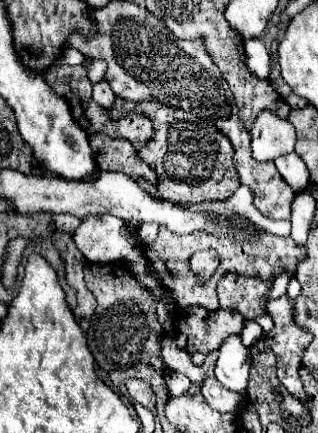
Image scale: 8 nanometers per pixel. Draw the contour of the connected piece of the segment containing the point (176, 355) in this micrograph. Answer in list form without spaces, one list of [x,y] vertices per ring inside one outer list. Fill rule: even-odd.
[[[172,334],[164,335],[162,340],[162,356],[164,362],[170,370],[178,370],[184,376],[188,376],[192,382],[202,382],[204,378],[212,378],[214,376],[214,354],[208,354],[204,364],[198,368],[192,364],[190,354],[186,350],[180,350],[176,344],[176,337]]]

